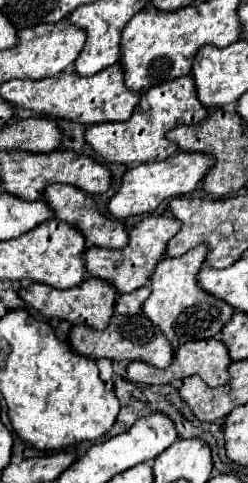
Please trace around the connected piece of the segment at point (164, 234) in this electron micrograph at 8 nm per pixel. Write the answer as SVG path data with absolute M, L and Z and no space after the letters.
M163 215L145 217L139 223L135 223L135 227L129 231L129 243L123 249L115 249L115 251L111 251L111 249L105 251L105 249L97 249L97 247L85 249L83 261L85 261L87 273L95 279L111 283L119 295L135 291L149 281L155 265L161 261L161 257L165 253L167 241L179 231L179 227L181 227L181 223L171 217L163 217Z

